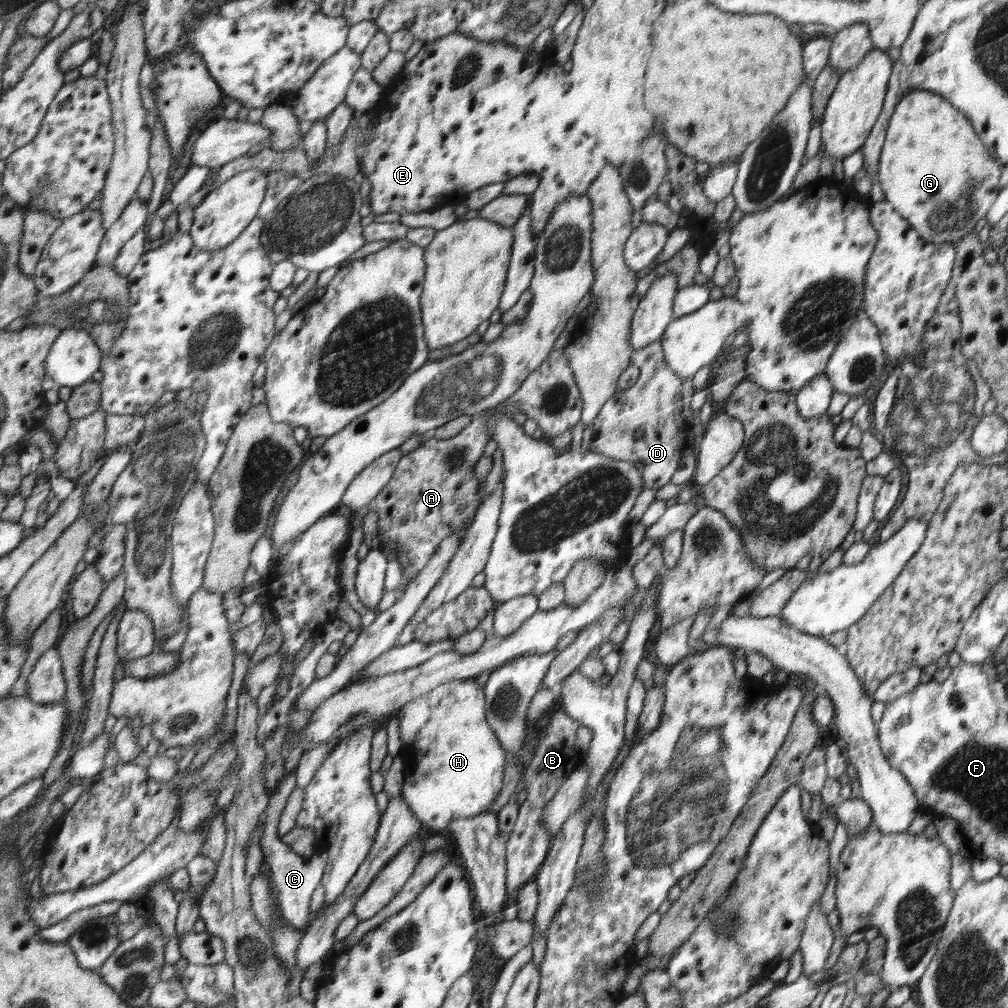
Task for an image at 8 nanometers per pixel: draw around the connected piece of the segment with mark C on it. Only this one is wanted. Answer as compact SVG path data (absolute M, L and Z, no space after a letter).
M295 771L290 773L284 772L284 777L276 789L276 793L269 796L269 803L264 812L265 826L260 839L261 850L264 854L264 862L269 866L269 874L271 875L271 884L273 890L277 893L279 906L283 918L295 926L305 930L309 924L310 903L315 888L321 884L324 868L330 860L328 852L322 852L313 855L311 859L304 859L298 854L291 851L288 845L282 843L278 835L277 828L282 811L286 806L287 798L296 787Z

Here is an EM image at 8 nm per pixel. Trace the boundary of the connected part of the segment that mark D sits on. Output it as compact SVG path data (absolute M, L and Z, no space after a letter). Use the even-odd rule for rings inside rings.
M662 341L633 350L631 364L638 366L640 370L638 382L632 388L617 390L602 405L592 422L593 438L589 448L616 460L631 461L642 473L647 488L659 489L670 482L686 448L688 426L682 420L682 404L676 404L682 400L682 380L668 368ZM638 429L644 430L640 439L634 437L634 432Z

